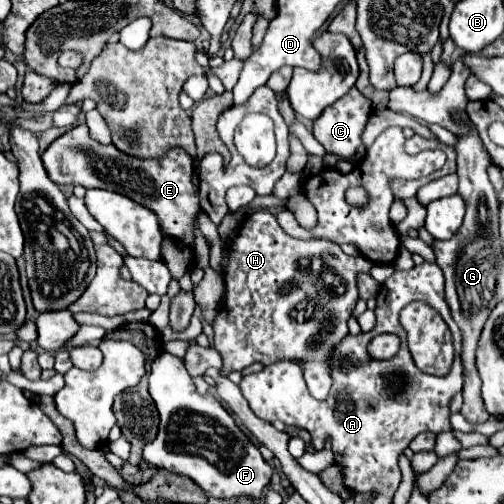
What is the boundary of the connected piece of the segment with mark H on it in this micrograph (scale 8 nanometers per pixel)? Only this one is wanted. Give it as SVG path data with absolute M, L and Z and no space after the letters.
M259 209L251 213L243 225L239 227L237 235L227 241L229 249L229 263L223 273L225 281L225 301L223 309L219 309L213 321L213 345L221 353L223 367L221 375L227 377L231 371L243 371L251 363L275 363L281 359L299 359L303 361L305 381L309 393L315 399L325 399L331 389L331 353L333 345L337 345L349 331L347 319L359 299L357 295L357 273L369 273L373 263L365 257L349 257L341 251L339 245L311 239L301 241L283 233L277 217L267 211Z

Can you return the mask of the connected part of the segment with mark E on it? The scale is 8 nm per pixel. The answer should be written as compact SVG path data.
M77 125L55 139L43 153L43 165L49 179L57 185L83 185L123 193L133 201L157 213L161 229L185 245L195 245L195 217L199 213L199 195L191 181L193 159L183 149L169 151L161 161L137 159L121 153L115 145L101 145L89 137L87 125Z

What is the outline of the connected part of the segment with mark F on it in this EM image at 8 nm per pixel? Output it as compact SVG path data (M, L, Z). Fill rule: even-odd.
M161 353L151 365L149 393L159 411L159 433L155 441L145 445L145 461L193 479L207 495L217 499L261 497L271 479L271 465L213 395L197 393L183 359Z

